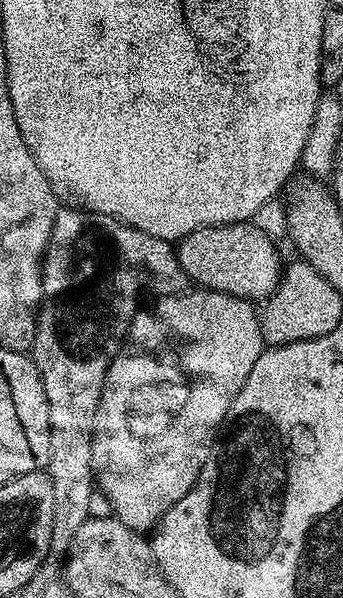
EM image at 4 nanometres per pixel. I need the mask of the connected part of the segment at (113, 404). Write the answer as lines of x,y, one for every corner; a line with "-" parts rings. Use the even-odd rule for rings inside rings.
202,288
193,290
160,297
158,300
152,301
155,303
148,310
147,307
140,309
139,313
132,318
131,326
127,330
127,340
119,355
113,360
105,378
95,417
93,469
98,487
110,506
110,513
119,518
121,523
140,532
154,531
165,516
165,512
169,512
169,508
173,508
173,504
177,504
177,500
181,500
191,491
197,476
201,476
201,468
205,468
205,464
211,458
211,451
215,448
219,431
223,423
227,421
229,408
233,404
233,400
237,400
237,392
241,392
241,384
245,384
245,380
249,380
249,372
253,372
253,364
257,364
257,356
261,356
265,349
265,343
261,336
259,314
254,301
238,298
232,294
223,294
219,290

